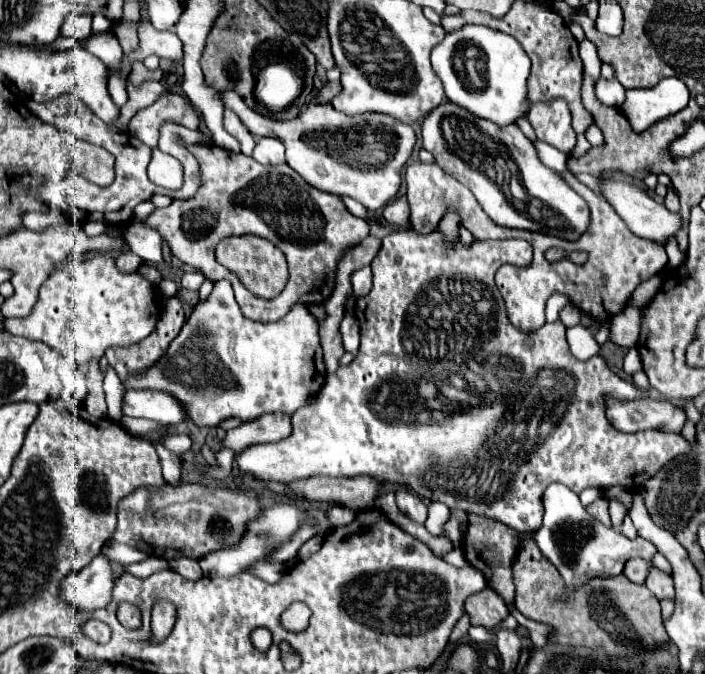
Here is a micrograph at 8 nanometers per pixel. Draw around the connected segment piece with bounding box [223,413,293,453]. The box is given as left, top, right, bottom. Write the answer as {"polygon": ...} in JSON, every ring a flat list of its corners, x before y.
{"polygon":[[269,413,255,421,241,423,237,429,227,431,223,447,231,447,235,453,257,443,273,443,291,435,291,417,285,413]]}

